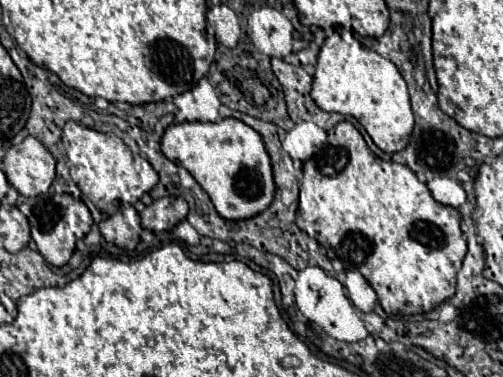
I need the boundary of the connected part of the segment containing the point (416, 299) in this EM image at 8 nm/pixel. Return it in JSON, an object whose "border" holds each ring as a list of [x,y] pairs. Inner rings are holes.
{"border":[[[342,121],[338,123],[330,133],[328,133],[328,141],[326,145],[304,163],[304,179],[300,183],[300,209],[296,211],[296,225],[300,227],[300,231],[308,233],[310,237],[314,237],[322,247],[326,247],[340,263],[344,263],[344,269],[348,271],[358,271],[364,275],[364,279],[372,285],[372,289],[378,293],[380,305],[386,311],[386,315],[414,315],[414,313],[428,313],[432,311],[436,305],[440,305],[442,301],[450,299],[456,291],[456,273],[460,271],[462,259],[466,255],[466,237],[460,229],[460,213],[452,207],[446,207],[442,203],[436,203],[436,199],[432,199],[432,193],[428,191],[426,183],[418,181],[418,177],[408,171],[408,167],[400,165],[400,163],[392,163],[392,161],[382,161],[380,157],[376,157],[370,147],[366,145],[362,133],[350,123],[350,121]]]}

